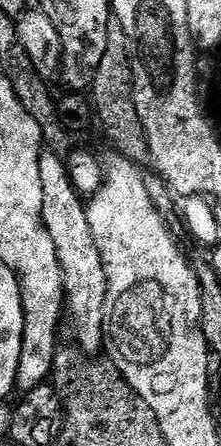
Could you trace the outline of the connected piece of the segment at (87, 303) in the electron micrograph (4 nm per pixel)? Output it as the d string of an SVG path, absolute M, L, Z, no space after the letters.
M52 151L41 153L39 172L42 181L42 214L43 222L54 242L58 264L62 268L64 281L63 321L66 330L72 333L71 341L83 353L92 356L104 344L104 317L106 316L106 268L90 231L88 211L79 191L72 183L65 161Z

